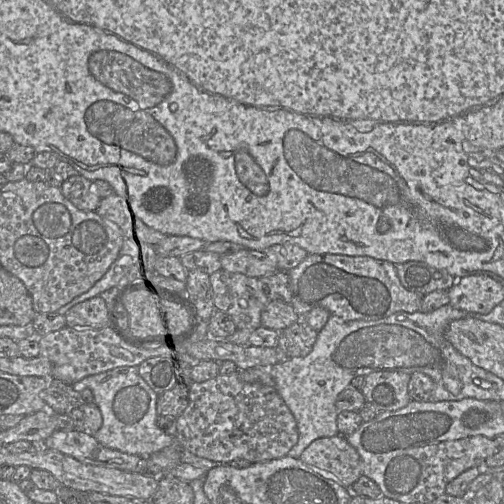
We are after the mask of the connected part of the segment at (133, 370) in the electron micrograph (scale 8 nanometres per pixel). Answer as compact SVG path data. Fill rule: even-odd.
M119 367L88 376L74 383L72 388L78 393L84 389L92 391L94 404L102 415L102 427L94 437L104 447L148 457L164 448L179 445L175 436L166 434L158 427L156 422L158 395L140 377L137 367Z

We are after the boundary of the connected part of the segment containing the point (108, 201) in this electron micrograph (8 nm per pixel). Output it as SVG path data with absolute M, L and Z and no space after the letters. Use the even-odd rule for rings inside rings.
M116 194L100 199L95 212L111 221L121 232L123 239L132 237L132 224L135 213L130 206Z

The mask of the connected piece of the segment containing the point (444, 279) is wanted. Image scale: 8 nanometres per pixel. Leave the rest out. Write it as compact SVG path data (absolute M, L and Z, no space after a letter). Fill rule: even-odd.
M421 261L401 262L395 268L401 284L423 296L436 290L449 290L458 279L446 270Z

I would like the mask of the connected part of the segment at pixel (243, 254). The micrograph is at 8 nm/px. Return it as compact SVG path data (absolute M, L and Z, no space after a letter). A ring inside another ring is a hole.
M243 248L221 256L222 269L249 277L262 278L277 271L275 260L267 251Z

